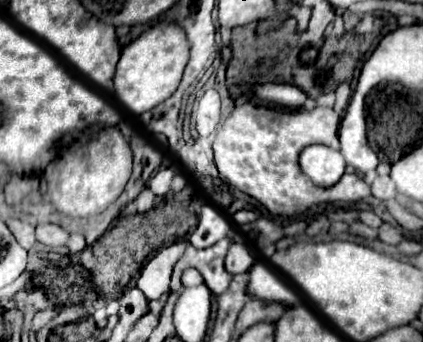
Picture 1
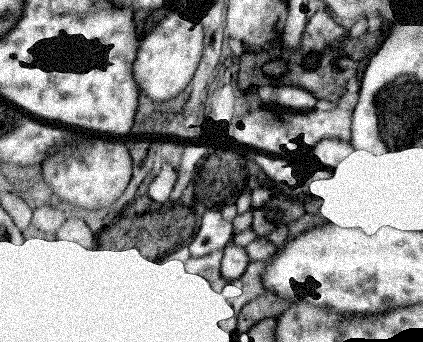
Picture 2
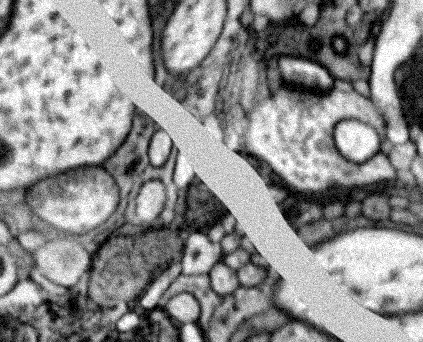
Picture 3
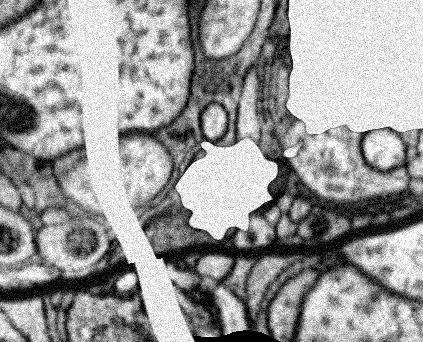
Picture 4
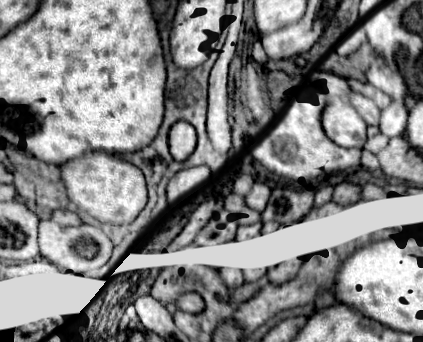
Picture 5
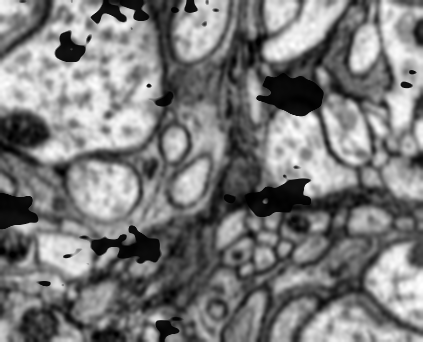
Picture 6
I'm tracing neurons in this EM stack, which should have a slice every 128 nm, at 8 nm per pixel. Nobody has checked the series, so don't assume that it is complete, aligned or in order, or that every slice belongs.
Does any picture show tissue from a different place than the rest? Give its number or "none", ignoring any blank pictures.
none

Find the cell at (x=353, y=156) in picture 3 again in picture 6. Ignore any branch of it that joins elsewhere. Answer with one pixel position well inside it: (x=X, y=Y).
(x=350, y=138)

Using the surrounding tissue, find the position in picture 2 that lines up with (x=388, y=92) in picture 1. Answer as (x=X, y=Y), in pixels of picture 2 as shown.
(x=394, y=92)

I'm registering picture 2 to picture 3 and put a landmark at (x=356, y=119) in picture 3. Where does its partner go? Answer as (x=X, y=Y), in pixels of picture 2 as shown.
(x=340, y=136)

